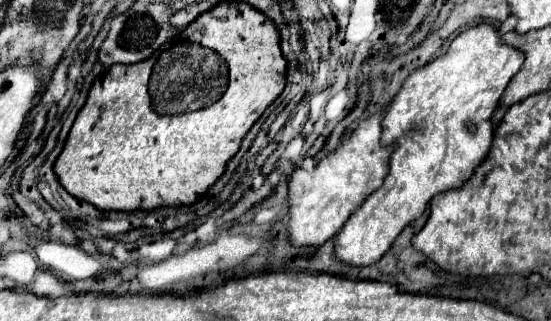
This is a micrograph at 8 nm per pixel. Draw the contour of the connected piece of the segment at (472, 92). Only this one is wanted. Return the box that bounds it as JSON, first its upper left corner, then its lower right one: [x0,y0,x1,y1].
[334,25,522,267]

